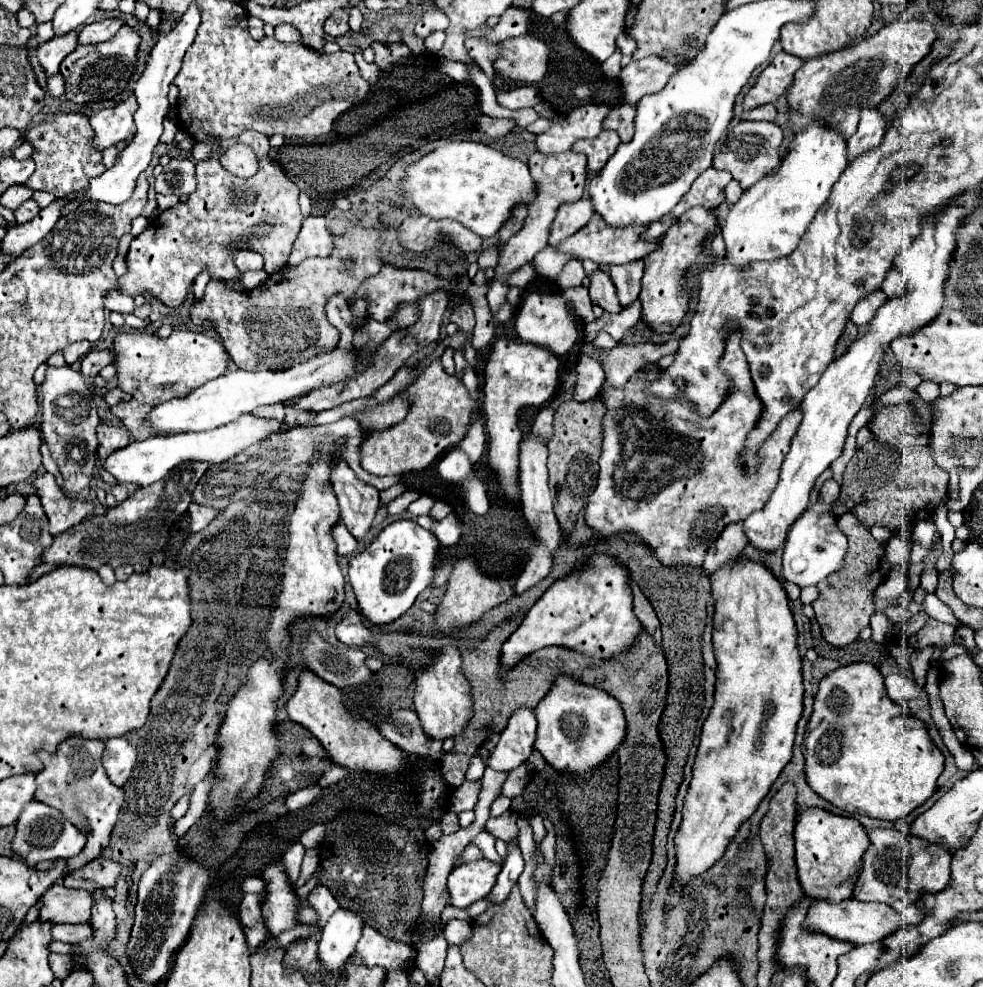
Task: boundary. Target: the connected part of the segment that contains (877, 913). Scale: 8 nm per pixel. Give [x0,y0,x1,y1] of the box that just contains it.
[806,899,904,945]

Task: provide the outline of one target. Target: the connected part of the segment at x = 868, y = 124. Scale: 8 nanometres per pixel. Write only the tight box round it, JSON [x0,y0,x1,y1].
[848,109,884,163]

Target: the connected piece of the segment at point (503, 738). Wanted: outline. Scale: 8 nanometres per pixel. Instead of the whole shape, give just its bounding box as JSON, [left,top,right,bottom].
[490,709,536,773]

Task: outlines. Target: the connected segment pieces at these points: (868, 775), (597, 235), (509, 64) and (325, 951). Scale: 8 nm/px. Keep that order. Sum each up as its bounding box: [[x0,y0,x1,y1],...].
[[804,663,944,821],[556,213,660,267],[492,35,548,85],[320,907,364,967]]

